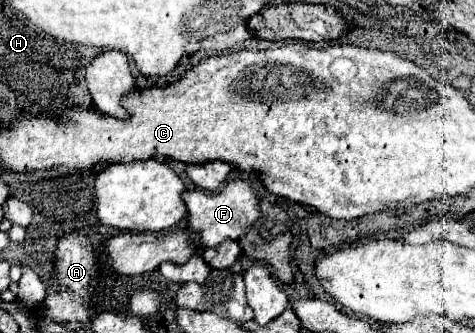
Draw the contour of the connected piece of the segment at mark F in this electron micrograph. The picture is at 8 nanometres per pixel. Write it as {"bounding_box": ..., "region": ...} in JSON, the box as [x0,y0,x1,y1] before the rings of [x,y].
{"bounding_box":[182,179,260,247],"region":[[[242,179],[226,183],[226,187],[220,193],[208,193],[196,189],[196,191],[186,191],[182,199],[188,209],[188,223],[186,223],[188,237],[194,239],[194,235],[200,235],[200,247],[214,247],[224,239],[236,241],[258,219],[260,213],[258,195],[252,191],[250,183]]]}

